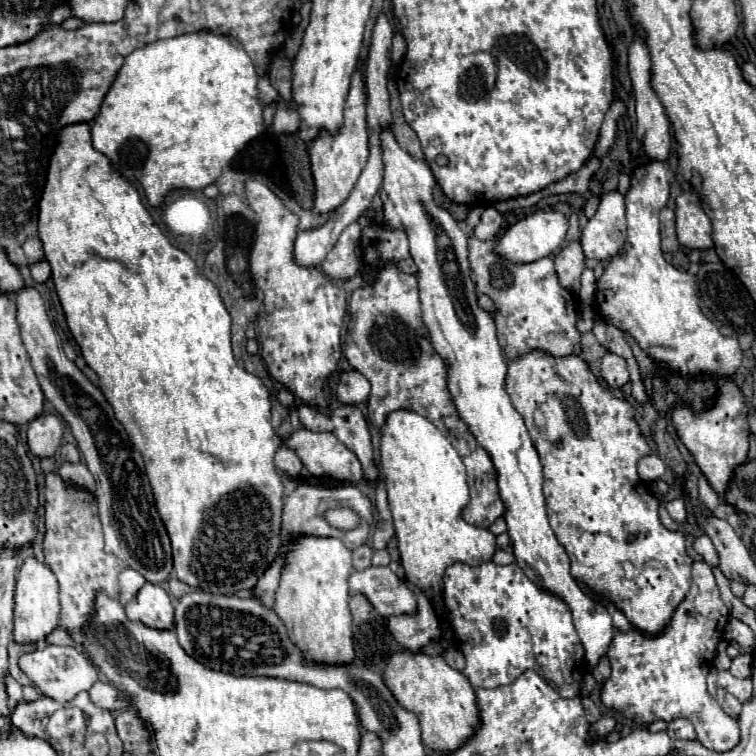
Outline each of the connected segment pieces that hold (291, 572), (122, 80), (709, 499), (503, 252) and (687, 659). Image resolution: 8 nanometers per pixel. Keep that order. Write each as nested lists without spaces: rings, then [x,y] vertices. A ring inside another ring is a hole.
[[[306,536],[288,544],[274,612],[284,620],[290,640],[304,652],[304,664],[350,664],[354,660],[348,576],[352,556],[336,538]]]
[[[200,30],[200,32],[190,32],[184,36],[176,36],[176,38],[168,38],[168,40],[158,40],[152,44],[146,44],[138,50],[134,50],[132,54],[126,56],[112,88],[108,90],[98,116],[92,120],[92,144],[98,152],[106,154],[112,162],[112,166],[124,174],[126,178],[134,178],[142,184],[146,198],[150,200],[150,206],[160,206],[164,196],[172,190],[172,188],[188,188],[188,190],[204,190],[206,186],[214,184],[216,178],[220,176],[222,168],[248,144],[252,142],[256,136],[260,136],[264,132],[264,118],[262,118],[262,110],[264,104],[258,98],[258,74],[254,70],[254,64],[250,60],[250,56],[246,54],[246,50],[242,48],[242,44],[236,38],[224,36],[224,34],[214,34],[208,30]]]
[[[700,476],[700,480],[698,480],[698,488],[700,488],[700,500],[702,500],[702,504],[704,504],[710,512],[714,512],[716,506],[720,504],[720,498],[718,498],[716,492],[710,488],[706,476]]]
[[[536,210],[534,214],[518,220],[514,226],[506,228],[500,234],[498,244],[494,244],[494,252],[516,264],[528,264],[528,262],[540,260],[544,256],[550,256],[554,250],[558,250],[566,238],[566,232],[568,232],[568,220],[564,214],[554,212],[554,210]]]
[[[702,560],[694,562],[692,588],[678,604],[662,634],[646,634],[634,626],[628,632],[616,630],[606,652],[612,674],[602,684],[602,704],[636,724],[650,724],[654,720],[670,722],[686,716],[694,724],[696,740],[702,746],[714,752],[732,750],[740,742],[738,720],[730,718],[706,690],[706,676],[728,618],[730,612],[720,598],[712,568]]]

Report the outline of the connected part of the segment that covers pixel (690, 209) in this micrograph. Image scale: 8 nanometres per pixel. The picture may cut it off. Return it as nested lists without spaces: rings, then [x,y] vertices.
[[[684,192],[676,198],[676,232],[684,248],[712,248],[712,224],[706,212],[700,208],[698,194]]]

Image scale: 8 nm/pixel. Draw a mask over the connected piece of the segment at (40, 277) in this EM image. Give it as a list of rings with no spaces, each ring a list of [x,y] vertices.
[[[46,260],[30,266],[30,272],[32,272],[32,278],[34,282],[46,282],[50,278],[50,264]]]

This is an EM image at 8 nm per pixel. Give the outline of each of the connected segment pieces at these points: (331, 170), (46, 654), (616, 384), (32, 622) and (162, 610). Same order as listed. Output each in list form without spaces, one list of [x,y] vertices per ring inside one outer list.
[[[360,70],[352,76],[350,94],[344,108],[344,124],[338,134],[322,132],[310,148],[310,166],[314,176],[314,208],[312,212],[324,214],[336,210],[352,192],[360,172],[364,170],[368,162],[368,132],[366,132],[366,94],[364,94],[364,82]]]
[[[46,646],[38,648],[36,652],[24,654],[20,658],[20,668],[26,672],[26,676],[38,686],[38,690],[56,700],[56,702],[68,702],[72,700],[78,692],[90,690],[90,686],[100,680],[100,670],[92,664],[92,660],[76,650],[74,646]]]
[[[606,352],[602,358],[602,378],[612,388],[622,388],[628,382],[628,368],[626,360],[614,352]]]
[[[28,556],[18,570],[16,578],[16,596],[14,596],[14,642],[16,644],[34,644],[44,640],[56,626],[60,618],[60,600],[58,600],[58,580],[52,570],[38,562],[34,556]]]
[[[146,582],[138,596],[128,602],[126,616],[132,622],[142,622],[148,628],[172,630],[174,628],[174,608],[170,596],[158,584]]]

